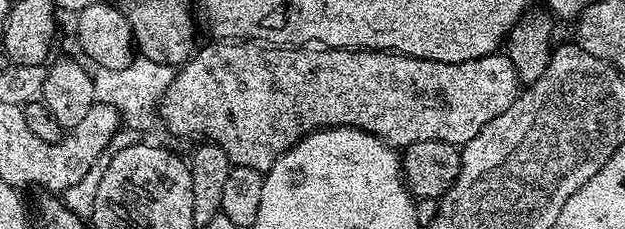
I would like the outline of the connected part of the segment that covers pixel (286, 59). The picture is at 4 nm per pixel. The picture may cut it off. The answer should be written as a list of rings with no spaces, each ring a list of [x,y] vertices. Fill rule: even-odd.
[[[214,40],[209,44],[187,58],[175,73],[156,103],[157,117],[176,134],[215,142],[228,152],[233,165],[263,172],[305,134],[328,126],[356,126],[395,148],[420,140],[440,140],[461,148],[488,120],[496,120],[509,108],[520,93],[516,68],[502,52],[467,62],[437,62],[389,50],[283,48],[253,40]]]

